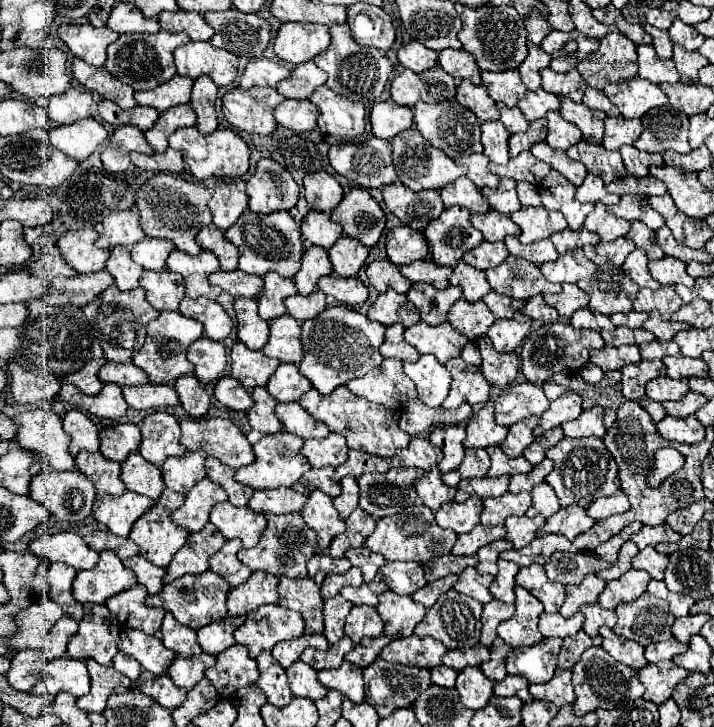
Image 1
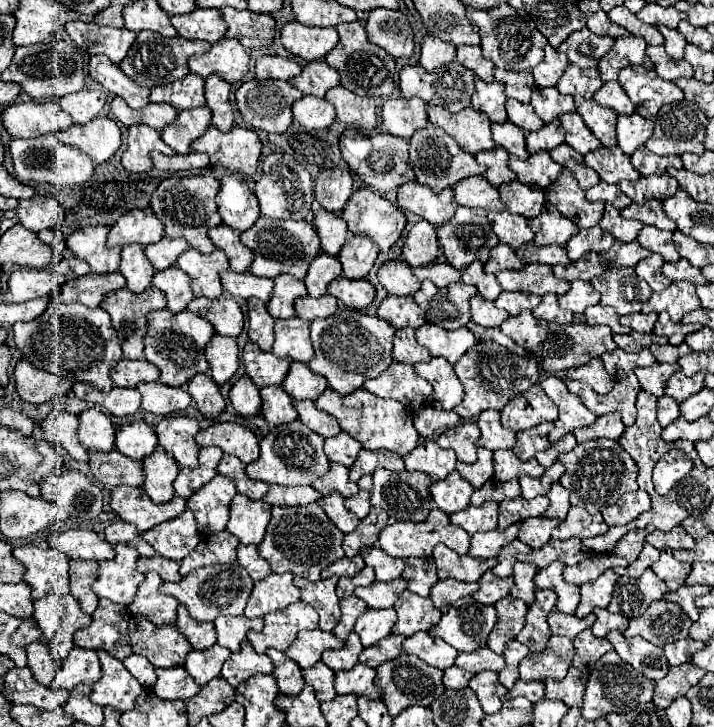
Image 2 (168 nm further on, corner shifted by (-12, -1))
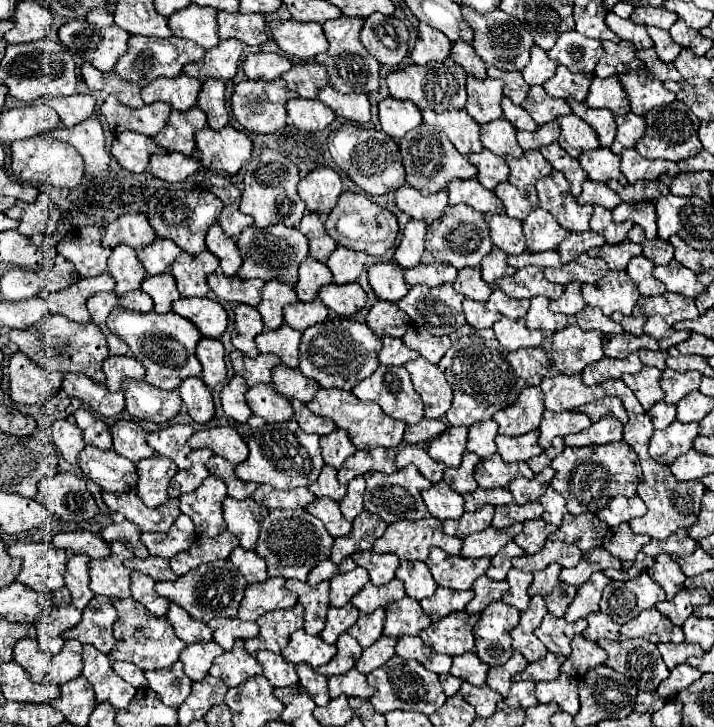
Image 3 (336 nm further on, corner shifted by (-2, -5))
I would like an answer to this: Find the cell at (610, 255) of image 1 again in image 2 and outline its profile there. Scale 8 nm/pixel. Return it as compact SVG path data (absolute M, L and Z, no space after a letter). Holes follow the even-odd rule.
M614 241L612 249L604 251L602 255L610 267L636 267L638 261L642 261L650 255L650 251L640 247L638 241L630 241L630 243Z

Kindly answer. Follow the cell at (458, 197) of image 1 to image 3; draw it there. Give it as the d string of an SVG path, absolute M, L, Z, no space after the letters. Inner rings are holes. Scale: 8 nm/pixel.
M454 179L448 183L450 205L468 203L480 213L504 213L502 201L488 189L482 189L476 179Z

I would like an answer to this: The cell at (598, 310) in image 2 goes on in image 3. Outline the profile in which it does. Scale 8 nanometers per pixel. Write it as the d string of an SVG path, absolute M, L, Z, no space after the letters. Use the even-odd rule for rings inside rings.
M584 307L580 313L574 315L576 317L576 325L582 327L584 331L592 331L598 329L604 335L616 335L622 333L622 327L618 323L614 323L610 317L606 317L604 313L600 313L594 307Z

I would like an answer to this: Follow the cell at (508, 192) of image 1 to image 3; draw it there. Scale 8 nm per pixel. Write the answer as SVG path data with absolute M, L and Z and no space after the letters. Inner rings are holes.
M498 183L494 193L504 203L506 215L514 217L514 219L520 219L520 221L538 207L535 187L519 189L510 185L510 183Z

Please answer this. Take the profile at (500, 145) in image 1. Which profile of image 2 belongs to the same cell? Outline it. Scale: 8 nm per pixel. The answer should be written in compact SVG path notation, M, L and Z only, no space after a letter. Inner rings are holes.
M510 121L506 123L492 123L492 139L496 141L496 145L504 147L510 155L516 155L520 159L528 159L528 151L526 151L526 143L524 143L524 131L516 125L512 125Z

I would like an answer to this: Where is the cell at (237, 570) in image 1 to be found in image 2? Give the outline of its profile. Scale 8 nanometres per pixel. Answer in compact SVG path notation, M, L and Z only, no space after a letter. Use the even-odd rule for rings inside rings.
M238 545L238 563L252 575L254 581L262 581L272 573L270 565L260 557L258 547L254 545Z

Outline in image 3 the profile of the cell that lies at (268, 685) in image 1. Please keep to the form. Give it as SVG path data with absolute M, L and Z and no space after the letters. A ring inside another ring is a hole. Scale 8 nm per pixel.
M258 651L256 659L262 665L264 675L272 687L288 687L288 685L298 683L298 675L296 675L294 665L284 661L282 655L272 653L272 651Z

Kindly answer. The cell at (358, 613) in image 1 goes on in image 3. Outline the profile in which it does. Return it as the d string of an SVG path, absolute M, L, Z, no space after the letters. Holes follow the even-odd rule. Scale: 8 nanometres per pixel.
M376 609L370 615L362 615L350 629L348 633L362 645L362 647L370 647L380 635L382 635L382 627L384 627L384 609Z

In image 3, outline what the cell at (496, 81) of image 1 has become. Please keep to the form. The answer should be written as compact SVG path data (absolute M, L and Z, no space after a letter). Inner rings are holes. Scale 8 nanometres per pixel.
M488 67L488 77L498 77L498 79L502 79L504 81L504 95L512 101L512 103L516 103L516 105L520 105L522 101L524 101L524 97L526 97L526 93L528 93L528 85L526 85L526 81L522 79L522 73L506 73L506 71L500 71L500 69L494 69L494 67Z

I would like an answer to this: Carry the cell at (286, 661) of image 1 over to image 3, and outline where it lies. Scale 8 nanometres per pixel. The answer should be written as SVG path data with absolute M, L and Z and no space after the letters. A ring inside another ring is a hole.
M298 629L288 645L282 649L282 657L288 663L308 663L312 667L320 667L322 663L328 663L336 653L334 645L328 645L318 635L308 635L304 629Z

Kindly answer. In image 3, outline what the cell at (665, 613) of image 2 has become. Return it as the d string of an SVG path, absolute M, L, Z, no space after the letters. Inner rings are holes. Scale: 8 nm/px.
M658 609L642 611L638 617L634 617L632 621L628 621L620 627L620 639L622 641L634 639L634 637L642 637L642 639L652 641L652 643L666 643L666 641L682 643L684 641L682 629L678 625L674 625Z

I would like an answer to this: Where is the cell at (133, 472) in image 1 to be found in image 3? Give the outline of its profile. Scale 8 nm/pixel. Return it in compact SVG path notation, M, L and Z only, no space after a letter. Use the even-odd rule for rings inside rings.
M154 455L138 461L138 497L148 507L158 507L168 501L168 483L176 475L178 467L174 461Z

